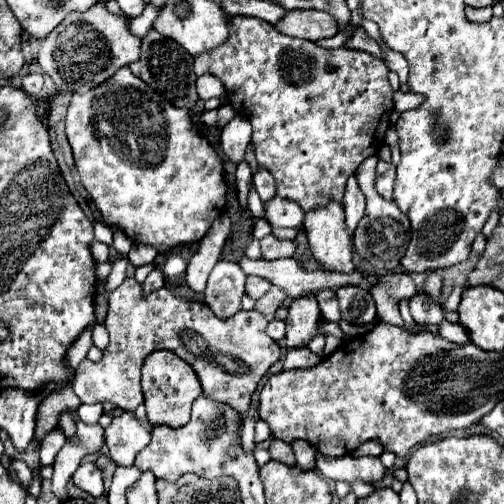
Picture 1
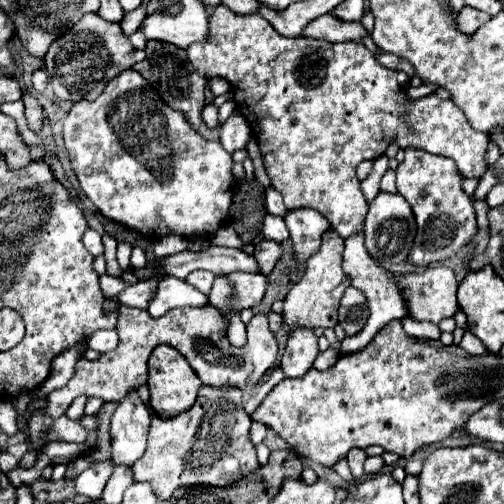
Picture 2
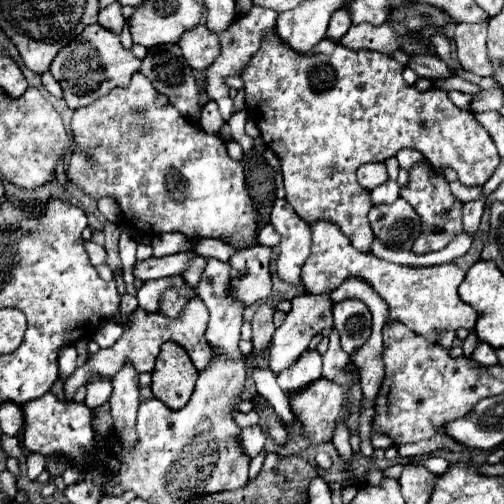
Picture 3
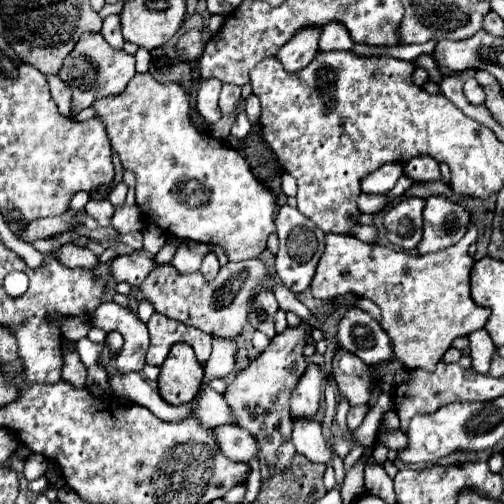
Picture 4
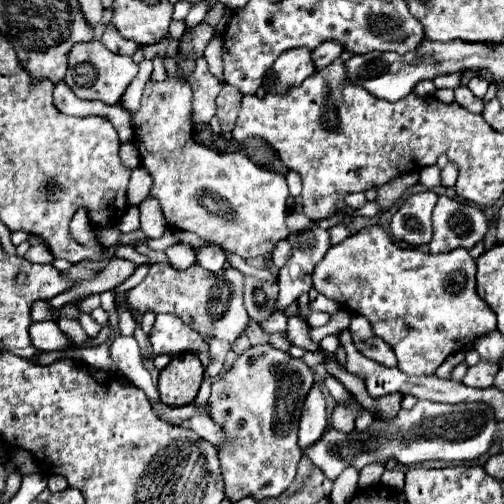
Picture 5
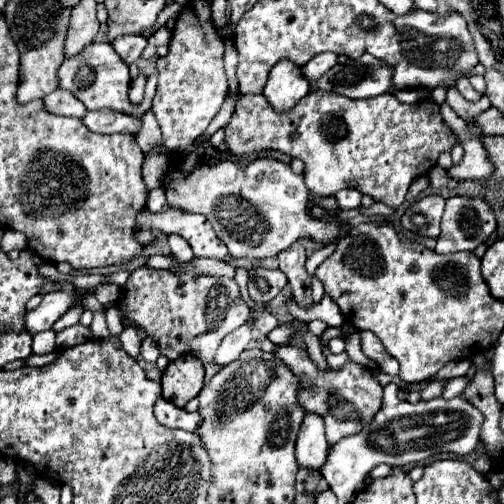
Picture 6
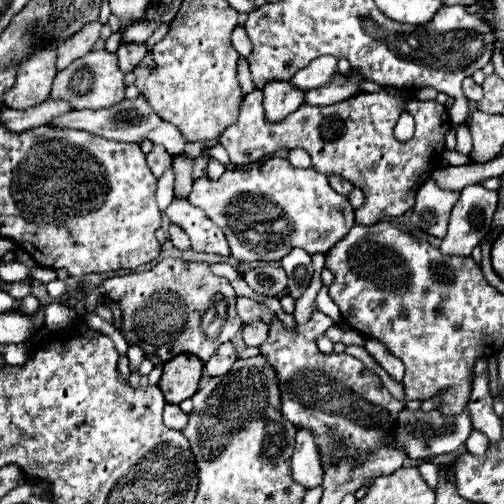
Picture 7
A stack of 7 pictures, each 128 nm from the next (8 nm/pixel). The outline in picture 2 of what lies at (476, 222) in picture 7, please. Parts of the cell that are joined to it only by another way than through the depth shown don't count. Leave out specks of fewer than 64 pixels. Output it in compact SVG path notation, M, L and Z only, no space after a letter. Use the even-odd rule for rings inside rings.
M404 148L404 162L396 170L396 186L398 194L410 204L418 226L414 246L408 254L410 264L424 268L432 262L444 262L472 242L478 232L474 214L476 198L462 190L462 180L464 176L456 170L454 160L418 148Z

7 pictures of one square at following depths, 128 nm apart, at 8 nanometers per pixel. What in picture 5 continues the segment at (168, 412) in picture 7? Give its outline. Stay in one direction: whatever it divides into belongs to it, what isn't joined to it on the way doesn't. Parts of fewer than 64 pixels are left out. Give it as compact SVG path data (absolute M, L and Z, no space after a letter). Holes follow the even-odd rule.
M120 336L114 344L114 362L122 366L122 372L126 372L140 390L146 392L146 396L156 402L158 400L158 388L154 388L150 372L144 368L142 358L140 358L140 346L134 336ZM198 414L198 416L190 418L190 420L176 422L176 424L196 430L196 434L198 434L200 438L208 440L208 442L210 442L212 446L216 446L216 448L220 448L220 444L224 444L224 432L220 432L218 424L216 424L212 418L208 420L208 416L206 416L206 414Z

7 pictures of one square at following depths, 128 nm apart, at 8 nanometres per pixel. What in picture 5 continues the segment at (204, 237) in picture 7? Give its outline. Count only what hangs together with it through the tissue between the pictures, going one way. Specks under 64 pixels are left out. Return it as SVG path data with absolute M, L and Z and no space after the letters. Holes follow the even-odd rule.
M130 206L116 226L120 228L120 232L132 232L132 230L138 230L138 224L140 224L138 206ZM206 244L206 246L198 248L196 258L198 258L198 264L202 268L206 268L208 272L220 272L224 268L224 262L226 262L218 244Z

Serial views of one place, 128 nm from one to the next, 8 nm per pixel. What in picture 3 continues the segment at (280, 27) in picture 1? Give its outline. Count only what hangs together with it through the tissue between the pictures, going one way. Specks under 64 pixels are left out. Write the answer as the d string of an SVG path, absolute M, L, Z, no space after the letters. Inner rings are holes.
M354 24L350 26L350 30L338 40L338 44L350 48L350 50L358 50L358 48L366 48L366 50L376 50L376 52L394 52L400 48L400 36L388 26L372 26L372 24Z

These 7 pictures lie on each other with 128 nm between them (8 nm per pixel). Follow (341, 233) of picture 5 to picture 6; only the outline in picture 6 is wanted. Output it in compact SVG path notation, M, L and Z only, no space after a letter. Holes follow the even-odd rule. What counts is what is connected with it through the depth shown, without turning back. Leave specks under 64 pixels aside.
M336 242L326 244L326 246L322 246L318 252L314 252L314 254L306 260L306 268L308 268L308 272L314 274L314 268L318 268L318 266L320 266L320 264L334 252L334 248L336 248Z

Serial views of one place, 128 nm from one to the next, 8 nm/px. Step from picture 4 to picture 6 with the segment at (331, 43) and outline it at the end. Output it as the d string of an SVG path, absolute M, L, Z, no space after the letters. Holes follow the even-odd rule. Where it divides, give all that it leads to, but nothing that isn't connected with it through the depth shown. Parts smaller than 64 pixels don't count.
M322 52L320 56L314 56L306 66L304 66L304 76L312 82L316 82L324 72L328 72L332 66L336 66L338 56L334 52Z

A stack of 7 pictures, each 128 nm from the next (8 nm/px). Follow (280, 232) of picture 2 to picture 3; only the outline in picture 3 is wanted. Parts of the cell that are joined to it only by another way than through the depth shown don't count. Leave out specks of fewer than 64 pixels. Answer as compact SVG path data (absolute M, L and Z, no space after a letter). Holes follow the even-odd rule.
M266 224L258 234L258 242L264 246L276 246L280 242L280 234L276 232L276 228L272 228L272 224Z

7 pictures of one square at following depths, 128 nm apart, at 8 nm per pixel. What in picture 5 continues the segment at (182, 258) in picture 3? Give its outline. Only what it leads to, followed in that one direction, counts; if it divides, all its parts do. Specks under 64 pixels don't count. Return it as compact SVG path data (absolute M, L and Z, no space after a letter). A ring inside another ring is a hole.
M110 256L106 268L104 268L98 276L94 276L94 278L90 278L90 280L82 280L76 288L72 288L72 292L66 292L66 294L62 294L62 296L52 298L50 306L56 310L56 308L60 308L60 306L64 306L64 304L76 302L78 298L82 300L82 298L86 298L88 294L100 294L100 292L112 290L112 288L120 286L122 282L126 282L126 280L134 274L136 268L138 268L138 264L134 264L132 260L124 260L124 258Z

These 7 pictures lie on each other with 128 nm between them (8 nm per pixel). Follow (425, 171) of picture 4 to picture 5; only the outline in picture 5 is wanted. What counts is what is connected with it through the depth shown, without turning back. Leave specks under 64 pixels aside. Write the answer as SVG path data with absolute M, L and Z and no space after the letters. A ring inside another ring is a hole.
M448 164L444 170L442 170L442 174L440 174L440 182L442 182L442 186L454 186L456 184L456 176L458 176L458 170L456 170L456 166L454 164Z

